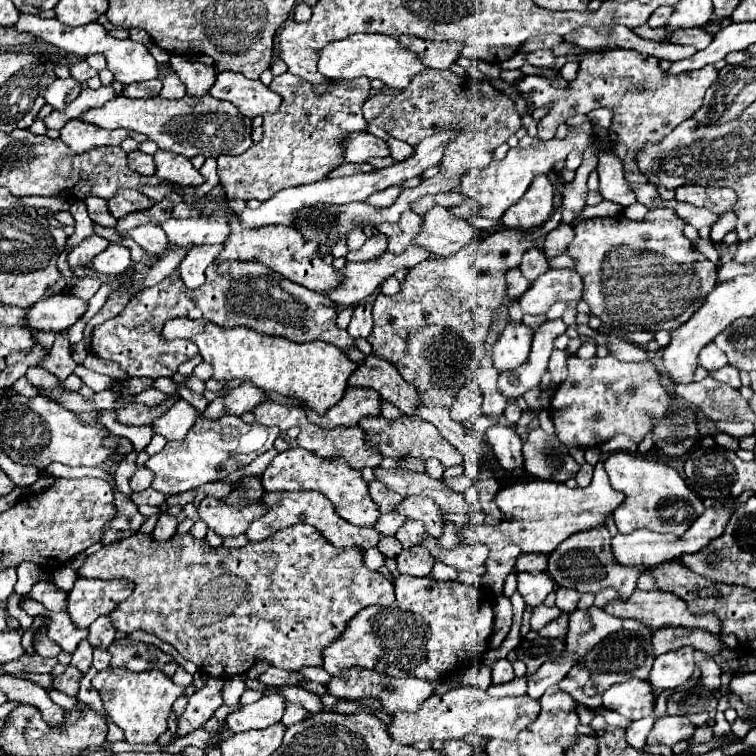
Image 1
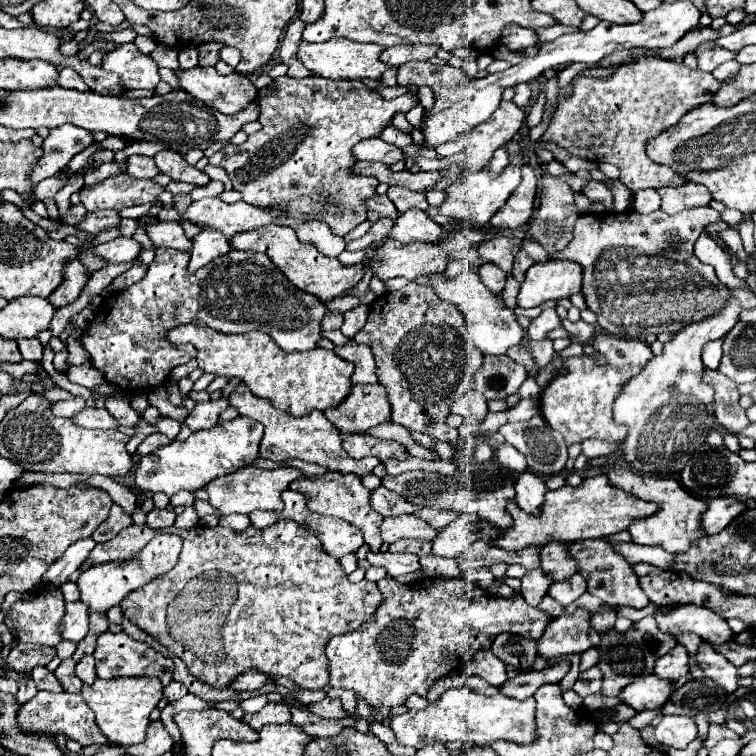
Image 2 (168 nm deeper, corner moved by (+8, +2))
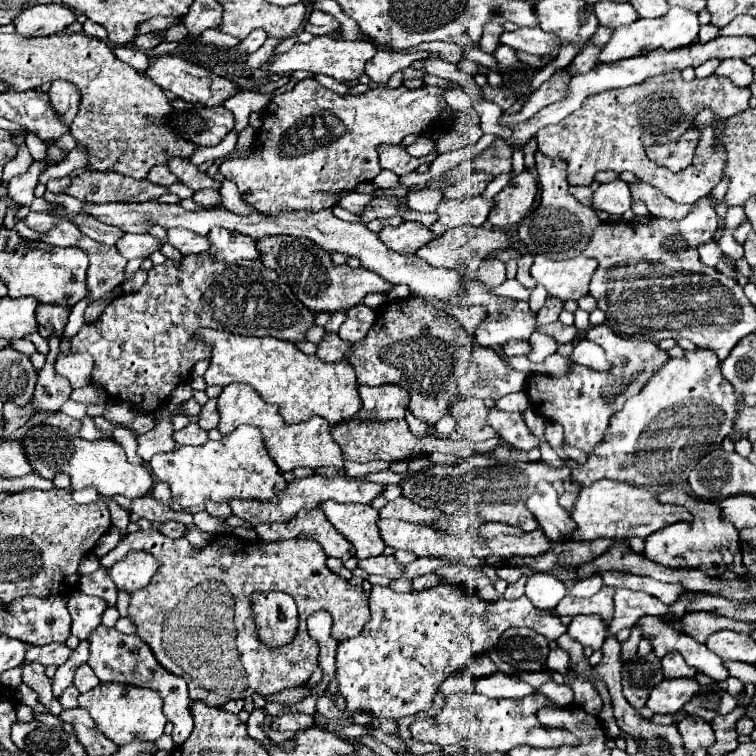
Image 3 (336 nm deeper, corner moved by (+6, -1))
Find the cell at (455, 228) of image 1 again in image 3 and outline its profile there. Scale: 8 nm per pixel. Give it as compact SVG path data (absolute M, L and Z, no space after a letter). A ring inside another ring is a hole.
M404 221L398 227L384 227L378 237L396 253L412 255L416 249L426 245L434 235L428 227L418 221Z

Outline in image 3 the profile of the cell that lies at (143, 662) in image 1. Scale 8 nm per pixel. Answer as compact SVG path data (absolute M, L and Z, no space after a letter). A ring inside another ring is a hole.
M100 625L96 627L96 631L92 631L88 641L90 641L88 665L102 683L126 683L126 685L150 687L160 691L160 697L164 699L164 715L174 725L172 739L176 741L176 745L180 745L192 731L192 717L188 713L190 697L188 697L186 681L180 675L172 675L170 671L160 667L158 659L152 655L152 649L138 635L124 635L114 627L108 629Z

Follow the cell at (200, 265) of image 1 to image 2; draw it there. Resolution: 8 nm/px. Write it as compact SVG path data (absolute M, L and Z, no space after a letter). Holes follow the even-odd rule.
M206 228L198 236L194 236L194 248L190 252L192 258L190 258L188 270L196 272L198 268L206 266L210 260L224 256L230 250L232 250L230 238L226 238L222 232L214 230L214 228Z

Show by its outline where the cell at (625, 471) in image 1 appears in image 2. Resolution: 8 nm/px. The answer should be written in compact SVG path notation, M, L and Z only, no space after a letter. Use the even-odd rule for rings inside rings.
M618 464L610 466L608 478L616 488L632 492L634 496L638 496L642 500L658 502L658 506L660 506L660 510L654 516L648 516L644 520L636 520L634 524L630 524L628 530L632 534L632 542L646 544L646 546L662 546L666 552L674 554L674 552L686 552L698 538L706 536L706 532L702 530L702 524L700 524L700 516L706 512L708 504L704 500L690 496L677 480L658 478L658 476L650 474L632 474L630 470L626 470L624 466L618 466Z

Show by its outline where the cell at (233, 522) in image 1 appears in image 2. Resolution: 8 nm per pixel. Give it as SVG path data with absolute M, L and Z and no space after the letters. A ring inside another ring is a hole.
M248 466L248 468L242 468L234 474L226 474L226 476L220 476L216 480L212 480L206 490L210 494L210 504L222 512L222 516L226 514L250 514L254 510L282 510L284 508L284 502L280 498L280 494L284 490L288 490L288 486L300 478L306 478L306 474L302 474L300 470L296 468L276 468L276 470L262 470L262 468L254 468L254 466Z

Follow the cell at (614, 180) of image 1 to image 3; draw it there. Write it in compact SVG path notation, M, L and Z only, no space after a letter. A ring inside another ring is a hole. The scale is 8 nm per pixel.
M570 187L570 193L580 201L584 203L586 207L592 207L592 189L590 187Z

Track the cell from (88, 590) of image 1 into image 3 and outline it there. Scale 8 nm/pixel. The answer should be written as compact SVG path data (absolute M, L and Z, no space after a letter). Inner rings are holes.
M130 551L122 561L108 567L106 571L118 591L134 593L134 591L146 587L158 569L160 569L160 563L152 553Z

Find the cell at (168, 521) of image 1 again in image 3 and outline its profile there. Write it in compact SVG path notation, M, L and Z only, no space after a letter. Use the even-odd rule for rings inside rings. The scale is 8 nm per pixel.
M166 521L166 523L162 523L158 529L160 529L160 533L164 533L164 535L168 535L168 537L172 537L172 539L182 537L182 535L186 533L184 523L176 523L176 521Z

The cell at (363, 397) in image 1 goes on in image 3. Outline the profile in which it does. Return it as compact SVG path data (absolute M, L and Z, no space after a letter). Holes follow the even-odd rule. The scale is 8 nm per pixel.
M360 385L360 399L362 409L354 417L358 421L392 421L392 419L404 419L406 415L408 393L402 387Z

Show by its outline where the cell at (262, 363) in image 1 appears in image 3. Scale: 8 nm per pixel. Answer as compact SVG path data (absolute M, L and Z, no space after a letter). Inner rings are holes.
M204 329L196 331L192 339L212 347L210 367L204 373L208 385L226 387L234 381L248 383L266 403L278 405L280 415L288 425L308 421L314 415L336 425L352 419L360 409L356 373L348 361L324 363L316 355L302 353L294 343L276 337L242 337L226 331Z

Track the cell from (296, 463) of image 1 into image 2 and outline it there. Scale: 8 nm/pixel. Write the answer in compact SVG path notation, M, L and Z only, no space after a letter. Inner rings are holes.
M328 472L322 478L304 478L298 480L294 484L290 484L290 490L294 492L302 492L306 496L308 502L312 502L312 512L322 514L322 516L336 516L342 518L344 522L356 526L362 530L364 536L364 544L370 548L370 552L378 552L382 546L382 538L380 538L380 524L382 524L382 516L378 516L378 512L372 510L370 506L370 490L362 486L360 478L354 474L340 474L340 472Z

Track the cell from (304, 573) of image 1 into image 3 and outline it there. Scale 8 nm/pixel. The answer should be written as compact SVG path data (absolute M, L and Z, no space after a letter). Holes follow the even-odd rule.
M150 529L128 533L110 553L102 555L98 561L102 567L114 565L114 561L120 561L132 549L152 553L162 567L148 587L132 595L128 619L136 625L138 637L150 645L160 665L174 675L180 673L182 677L186 677L190 699L198 699L210 707L222 707L230 699L244 699L254 693L270 695L286 687L302 687L314 673L320 653L318 643L308 635L306 629L306 619L314 611L326 609L332 615L334 639L356 637L370 621L370 605L364 589L354 587L340 575L332 573L326 567L328 557L324 555L324 549L312 539L244 543L234 535L216 535L210 545L194 549L194 545L186 537L168 539L160 531ZM256 591L282 591L294 597L298 605L298 633L292 643L286 643L284 647L264 647L264 643L256 639L256 627L252 623L252 595Z

